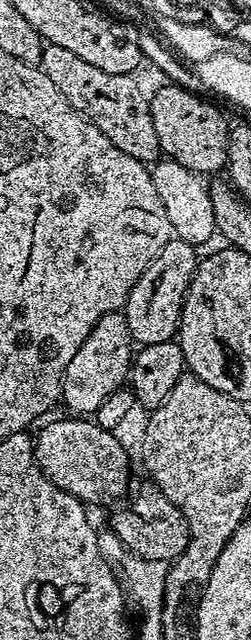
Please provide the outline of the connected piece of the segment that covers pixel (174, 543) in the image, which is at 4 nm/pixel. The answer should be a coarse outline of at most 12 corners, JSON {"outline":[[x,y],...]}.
{"outline":[[152,480],[128,493],[111,527],[148,560],[187,550],[189,523]]}

